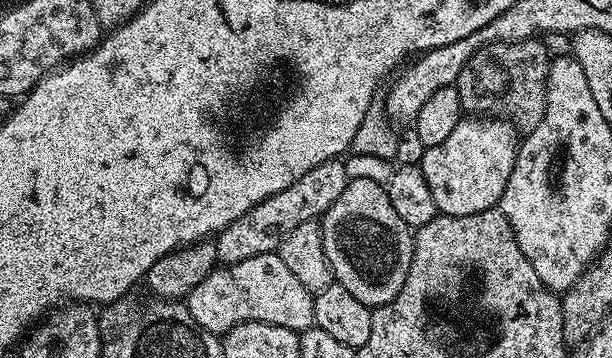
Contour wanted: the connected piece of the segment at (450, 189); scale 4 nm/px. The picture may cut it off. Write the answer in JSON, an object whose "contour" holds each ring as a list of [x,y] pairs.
{"contour":[[[510,119],[459,120],[453,126],[453,134],[441,146],[433,146],[423,153],[421,167],[425,182],[429,182],[439,212],[444,216],[464,217],[496,207],[505,182],[509,182],[509,174],[513,174],[520,143],[520,133]]]}

